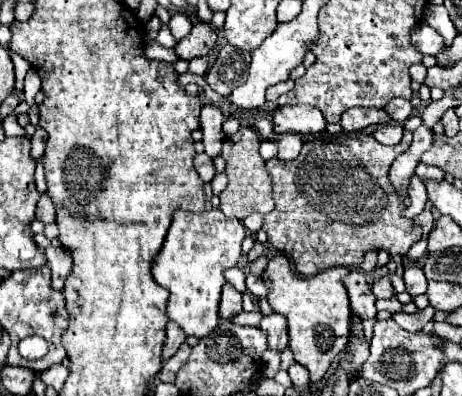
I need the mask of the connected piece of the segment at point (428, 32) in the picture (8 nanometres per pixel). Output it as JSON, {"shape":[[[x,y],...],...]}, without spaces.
{"shape":[[[420,22],[414,26],[412,30],[412,46],[420,52],[420,54],[428,54],[428,56],[436,56],[438,52],[442,52],[446,48],[442,36],[430,28],[426,22]]]}

